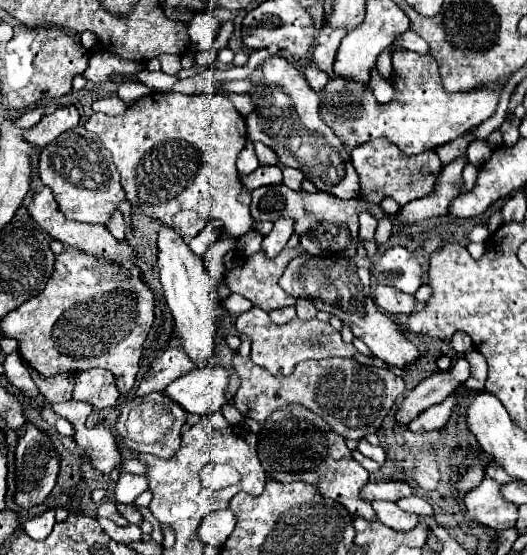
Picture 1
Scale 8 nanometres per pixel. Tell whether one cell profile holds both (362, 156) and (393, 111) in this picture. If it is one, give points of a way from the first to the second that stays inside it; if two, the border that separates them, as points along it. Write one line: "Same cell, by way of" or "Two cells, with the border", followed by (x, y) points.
Two cells, with the border (350, 152), (369, 141), (380, 138), (388, 139), (394, 146), (399, 147), (402, 154), (405, 155), (418, 155), (423, 151), (434, 150)

